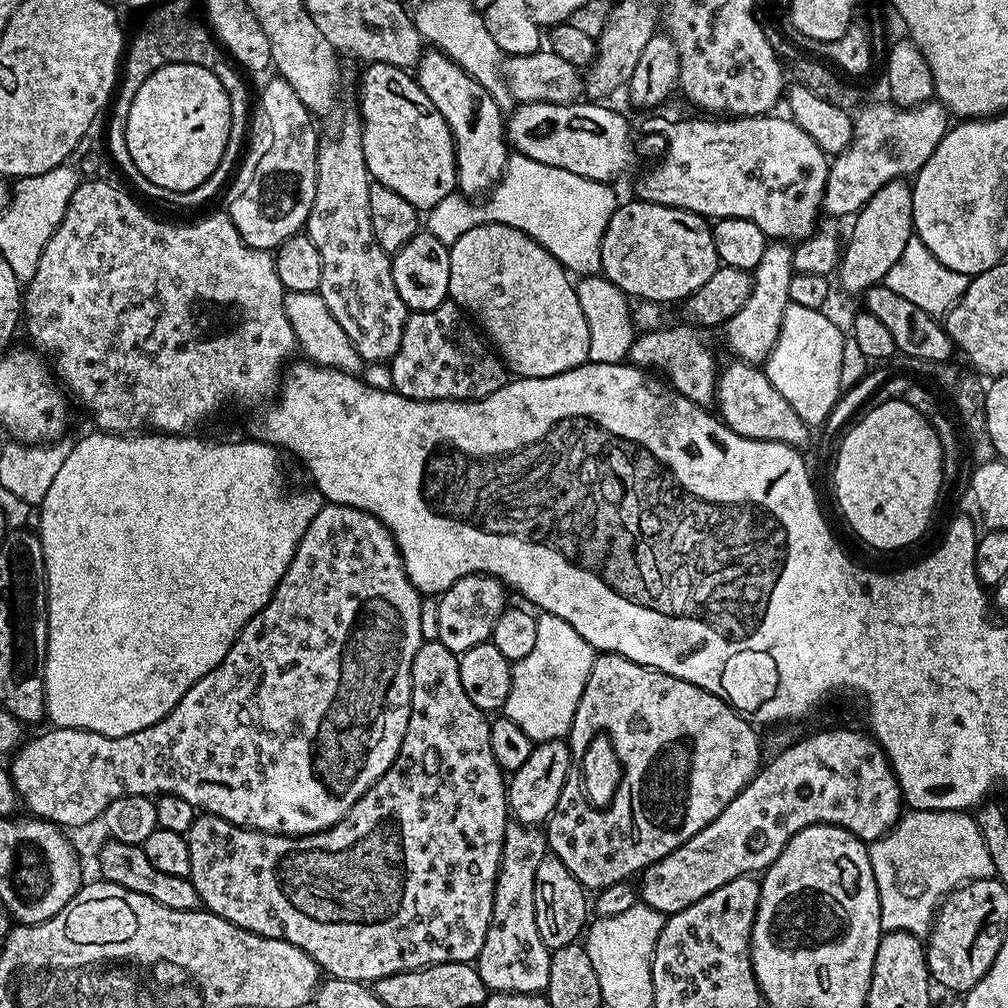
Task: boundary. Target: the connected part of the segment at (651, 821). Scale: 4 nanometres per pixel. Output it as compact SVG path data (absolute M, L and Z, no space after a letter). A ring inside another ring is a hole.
M597 655L594 666L590 670L590 678L586 682L586 690L582 690L578 710L574 710L572 729L566 737L568 749L572 752L573 761L580 762L583 758L585 745L588 745L594 736L603 734L612 740L613 749L620 760L623 776L613 800L608 802L606 806L593 806L585 796L581 773L576 770L569 772L568 780L562 786L562 794L558 798L558 806L554 806L554 810L546 821L546 844L551 855L558 857L562 866L566 866L566 870L570 870L570 874L574 874L574 878L578 878L578 882L588 890L599 890L606 886L631 881L633 877L649 868L651 864L658 863L662 858L666 858L666 854L678 850L678 846L682 846L687 840L694 838L694 834L698 834L698 830L710 826L710 822L714 822L714 818L718 818L718 814L722 814L722 810L726 810L726 806L730 806L732 799L756 777L756 773L762 767L762 759L760 760L760 740L756 737L755 731L757 732L757 729L745 717L741 716L727 700L710 694L704 688L699 688L673 676L667 676L665 672L655 672L652 668L630 662L625 656Z

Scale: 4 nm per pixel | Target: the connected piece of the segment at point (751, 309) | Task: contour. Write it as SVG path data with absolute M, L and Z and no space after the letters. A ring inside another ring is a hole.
M770 242L762 254L762 262L754 270L750 298L746 298L746 306L734 314L722 325L724 340L728 343L731 355L747 364L763 365L767 360L774 342L778 342L778 334L782 330L782 314L786 314L786 306L790 303L790 282L792 271L793 245L788 242Z

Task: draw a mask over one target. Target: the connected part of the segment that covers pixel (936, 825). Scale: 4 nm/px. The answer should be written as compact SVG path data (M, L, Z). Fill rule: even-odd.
M908 810L882 838L871 841L868 849L870 866L874 870L874 882L878 886L880 903L880 927L884 932L909 932L921 938L927 937L936 919L941 900L968 883L969 880L991 880L995 877L982 831L976 825L975 815L964 812L924 812Z

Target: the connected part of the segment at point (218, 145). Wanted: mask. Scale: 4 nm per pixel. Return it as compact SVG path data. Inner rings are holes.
M167 64L134 94L130 118L126 118L126 146L134 166L162 190L192 192L222 162L232 129L230 98L215 71L202 64Z

